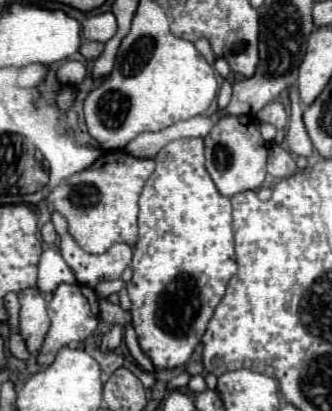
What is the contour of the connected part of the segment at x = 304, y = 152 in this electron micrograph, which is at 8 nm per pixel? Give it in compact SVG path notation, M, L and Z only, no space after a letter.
M290 90L290 100L292 100L292 114L290 114L290 124L288 124L288 132L286 132L286 142L294 154L308 158L314 148L312 148L312 142L310 142L308 132L304 128L302 108L298 104L300 100L294 90Z

